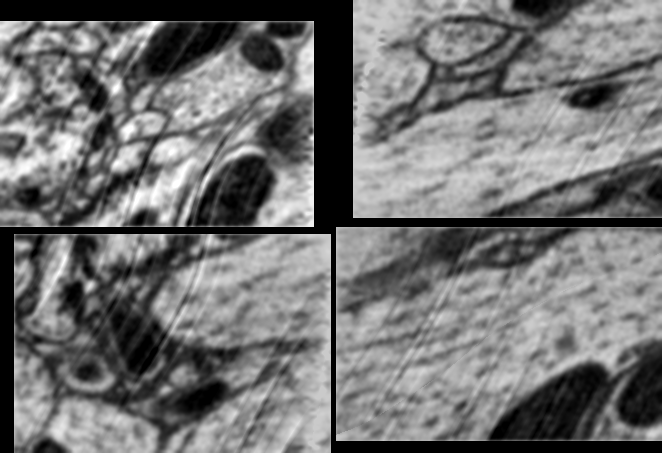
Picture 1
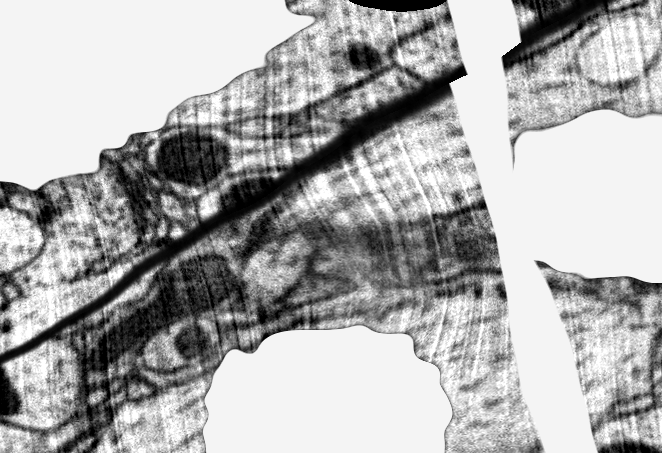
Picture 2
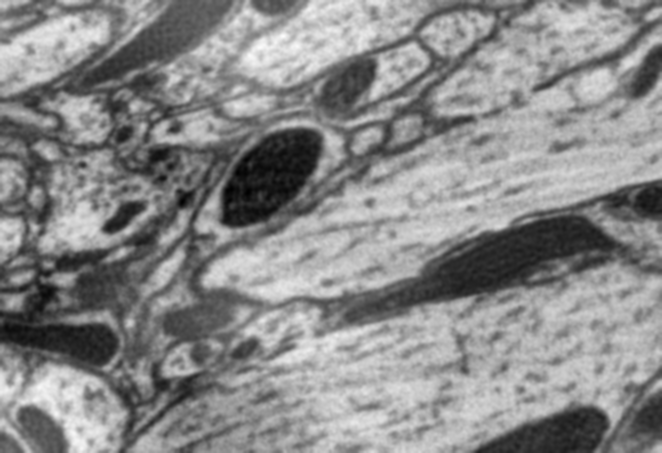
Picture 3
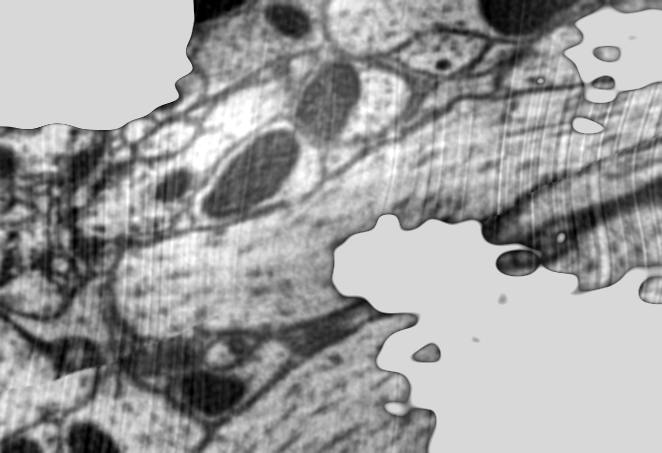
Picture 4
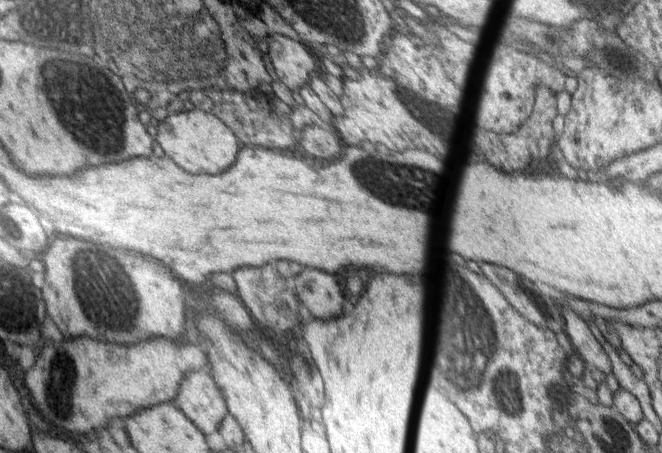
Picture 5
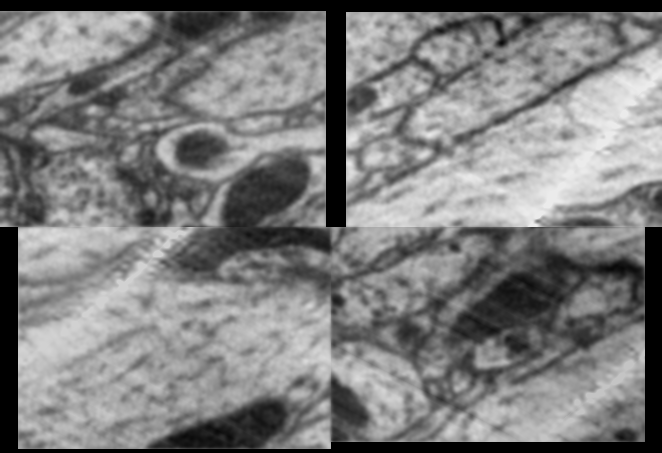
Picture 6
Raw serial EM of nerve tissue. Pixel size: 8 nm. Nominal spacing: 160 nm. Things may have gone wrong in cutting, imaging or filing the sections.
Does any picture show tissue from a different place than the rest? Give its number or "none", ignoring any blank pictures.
5

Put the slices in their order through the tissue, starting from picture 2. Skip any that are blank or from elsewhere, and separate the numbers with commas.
2, 6, 3, 1, 4

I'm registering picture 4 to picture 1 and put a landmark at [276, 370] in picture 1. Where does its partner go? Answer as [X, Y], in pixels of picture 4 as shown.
[306, 347]

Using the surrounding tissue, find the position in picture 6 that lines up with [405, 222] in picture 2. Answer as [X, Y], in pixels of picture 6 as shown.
[101, 243]

